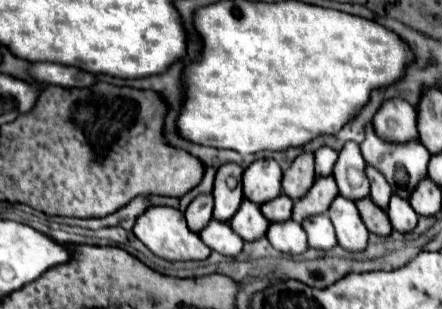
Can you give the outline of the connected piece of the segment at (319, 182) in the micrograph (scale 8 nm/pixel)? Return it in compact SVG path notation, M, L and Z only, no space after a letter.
M318 176L314 186L308 190L308 194L294 202L292 220L302 222L308 216L328 212L332 200L336 196L338 196L338 186L334 182L334 176Z

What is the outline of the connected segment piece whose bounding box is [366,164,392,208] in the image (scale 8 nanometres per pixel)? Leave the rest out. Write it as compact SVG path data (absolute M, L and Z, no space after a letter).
M366 166L366 176L370 180L370 198L380 206L380 208L386 208L388 206L388 200L392 196L392 188L390 184L386 182L386 178L374 168L374 166Z

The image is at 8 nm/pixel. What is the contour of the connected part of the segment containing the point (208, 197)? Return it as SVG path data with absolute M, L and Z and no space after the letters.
M200 194L196 196L190 206L186 208L186 222L192 232L200 232L210 220L212 220L212 208L214 208L214 198L212 194Z

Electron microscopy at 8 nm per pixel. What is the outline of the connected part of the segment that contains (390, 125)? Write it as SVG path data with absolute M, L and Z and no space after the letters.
M392 98L382 102L372 122L376 134L388 142L408 142L412 138L418 138L416 108L406 100Z

